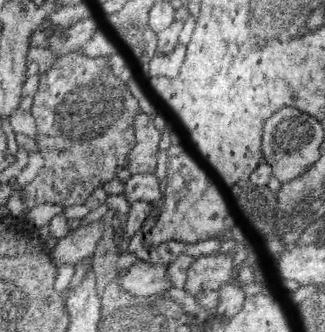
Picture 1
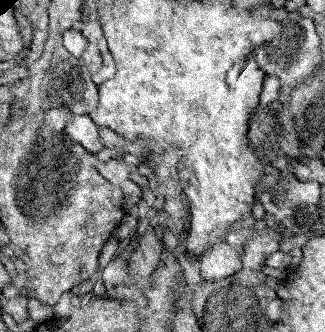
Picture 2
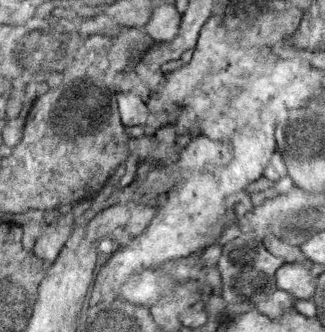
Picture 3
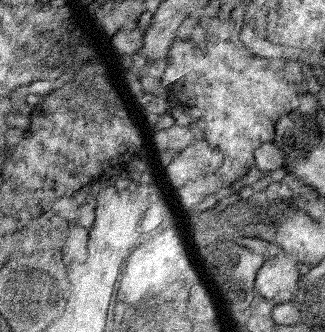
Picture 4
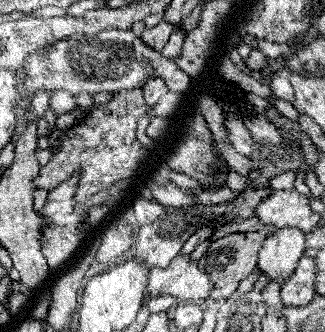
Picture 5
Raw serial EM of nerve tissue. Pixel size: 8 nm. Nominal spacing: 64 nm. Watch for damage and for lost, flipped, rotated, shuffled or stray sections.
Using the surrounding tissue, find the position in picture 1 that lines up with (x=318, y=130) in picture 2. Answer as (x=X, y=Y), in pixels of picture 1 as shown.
(x=281, y=235)

